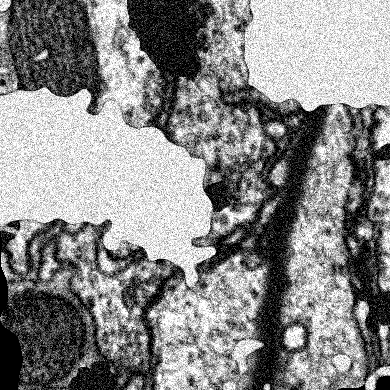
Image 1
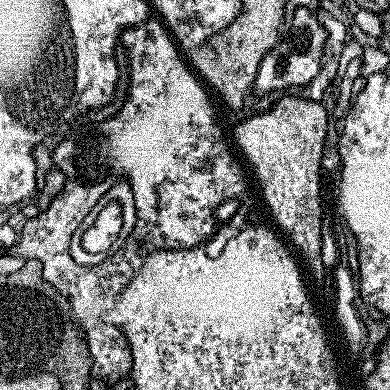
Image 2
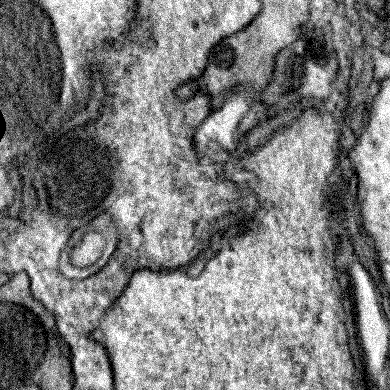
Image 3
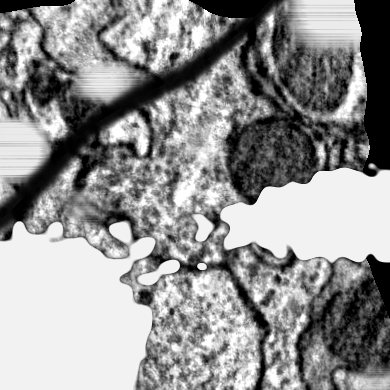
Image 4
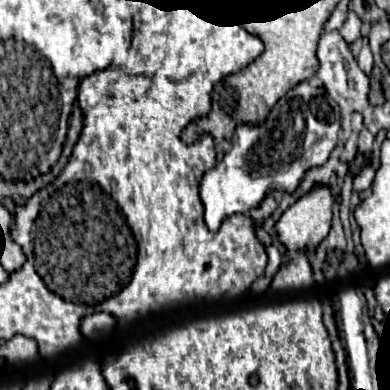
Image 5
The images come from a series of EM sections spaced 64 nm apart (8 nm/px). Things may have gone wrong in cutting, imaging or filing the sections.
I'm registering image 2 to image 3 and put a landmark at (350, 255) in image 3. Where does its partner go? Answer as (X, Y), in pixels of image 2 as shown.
(333, 254)

